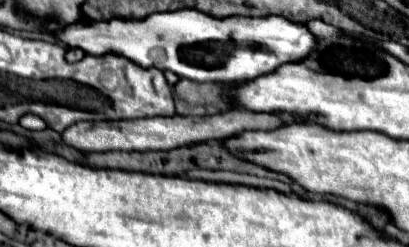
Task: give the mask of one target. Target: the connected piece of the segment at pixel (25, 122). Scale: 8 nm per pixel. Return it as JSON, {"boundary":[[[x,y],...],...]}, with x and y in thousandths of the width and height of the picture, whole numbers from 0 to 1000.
{"boundary":[[[59,462],[49,478],[49,510],[54,518],[68,518],[68,526],[108,526],[112,518],[112,494],[103,478],[93,478],[88,462]]]}

